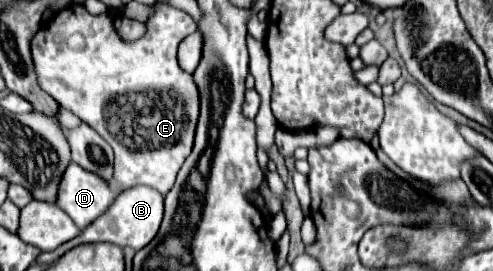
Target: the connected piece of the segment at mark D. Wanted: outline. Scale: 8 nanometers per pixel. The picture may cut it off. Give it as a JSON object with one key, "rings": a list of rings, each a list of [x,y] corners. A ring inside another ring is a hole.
{"rings":[[[72,162],[62,176],[56,204],[80,230],[84,230],[100,218],[114,200],[116,192],[106,180],[100,180],[94,172],[88,172]]]}

